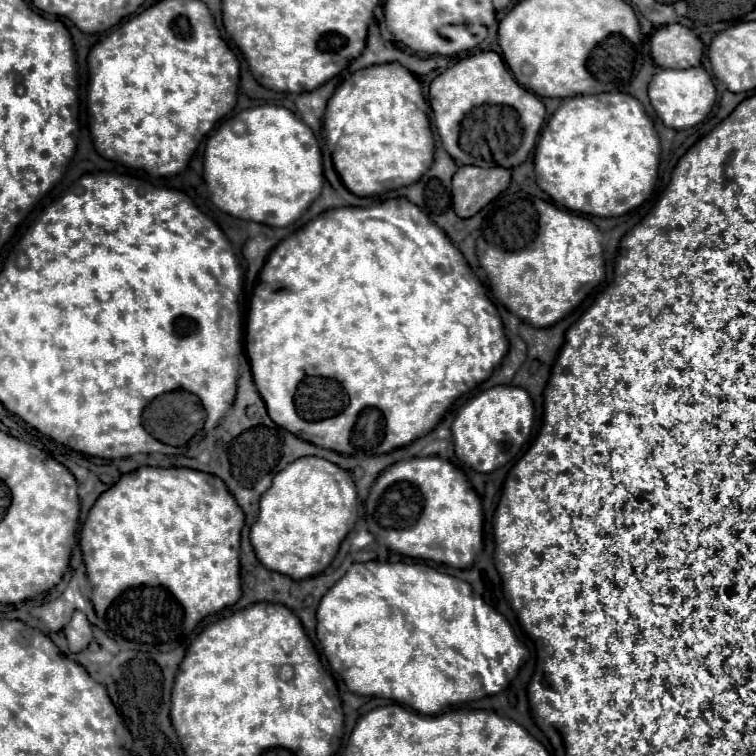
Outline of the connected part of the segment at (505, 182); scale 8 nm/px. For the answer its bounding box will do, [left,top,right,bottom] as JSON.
[453,167,511,219]

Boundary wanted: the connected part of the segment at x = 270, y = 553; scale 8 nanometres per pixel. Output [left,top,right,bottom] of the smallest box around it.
[251,457,357,581]

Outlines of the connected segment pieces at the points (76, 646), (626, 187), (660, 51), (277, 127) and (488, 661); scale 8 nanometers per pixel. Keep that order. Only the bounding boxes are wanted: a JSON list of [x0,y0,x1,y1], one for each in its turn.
[[63,611,93,653],[535,91,659,217],[651,25,703,69],[203,105,323,227],[317,561,528,715]]

